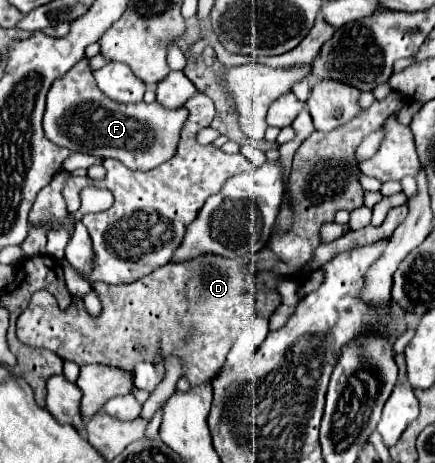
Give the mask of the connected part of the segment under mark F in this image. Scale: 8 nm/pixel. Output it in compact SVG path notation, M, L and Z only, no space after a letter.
M88 59L76 63L66 77L52 83L52 89L46 97L44 113L44 131L46 137L60 145L80 153L88 153L100 159L118 159L130 169L148 171L154 169L176 155L180 141L180 131L188 111L182 109L164 109L154 103L134 103L124 105L108 99L98 87L88 67Z

